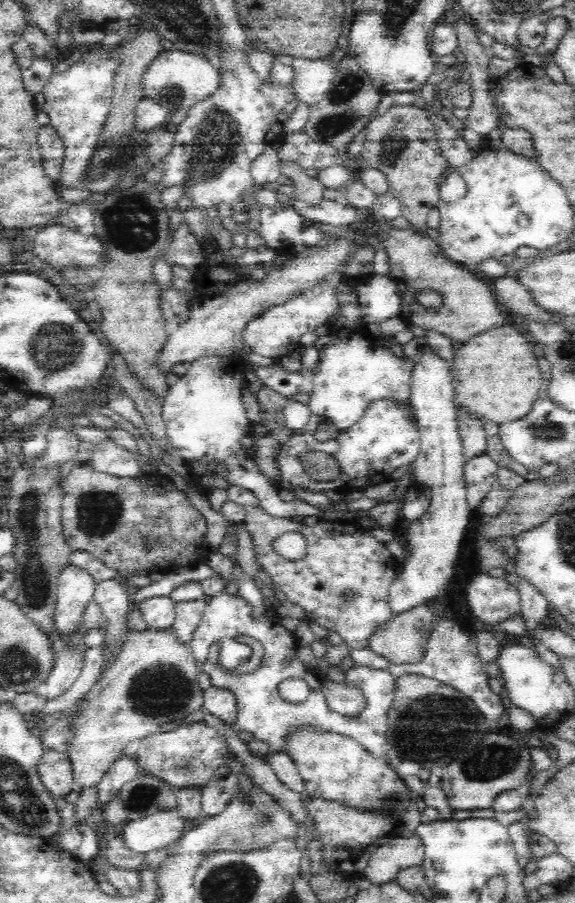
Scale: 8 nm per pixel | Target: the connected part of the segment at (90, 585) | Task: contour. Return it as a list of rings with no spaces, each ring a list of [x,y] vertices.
[[[68,562],[57,581],[56,628],[68,636],[81,624],[82,610],[93,600],[97,583],[86,569]]]

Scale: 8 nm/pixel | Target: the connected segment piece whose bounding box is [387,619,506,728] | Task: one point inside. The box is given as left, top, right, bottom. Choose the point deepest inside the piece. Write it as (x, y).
(451, 657)

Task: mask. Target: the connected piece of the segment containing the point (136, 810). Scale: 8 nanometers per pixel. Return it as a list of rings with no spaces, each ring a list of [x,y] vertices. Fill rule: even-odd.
[[[151,774],[127,782],[118,790],[118,794],[126,807],[129,821],[150,816],[158,810],[174,810],[177,807],[175,789]]]

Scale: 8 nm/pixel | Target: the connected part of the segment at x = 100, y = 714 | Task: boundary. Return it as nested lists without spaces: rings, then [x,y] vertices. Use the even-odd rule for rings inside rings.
[[[131,631],[119,655],[99,676],[98,682],[85,694],[85,709],[74,722],[74,737],[67,746],[74,771],[73,790],[96,784],[129,743],[158,733],[162,724],[178,722],[190,712],[203,708],[203,691],[198,685],[199,668],[191,647],[184,645],[172,631]]]

